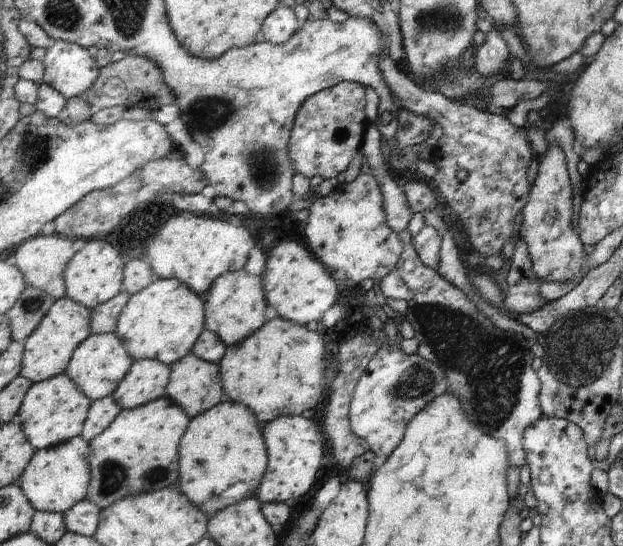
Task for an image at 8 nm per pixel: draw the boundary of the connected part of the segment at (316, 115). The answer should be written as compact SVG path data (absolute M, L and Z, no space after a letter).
M344 81L316 93L300 108L292 130L289 151L296 174L312 177L338 177L352 159L361 153L362 139L370 121L367 116L366 86L360 82Z

